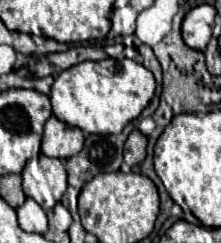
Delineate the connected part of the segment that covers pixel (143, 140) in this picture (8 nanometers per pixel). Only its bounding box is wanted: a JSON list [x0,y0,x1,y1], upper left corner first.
[123,129,147,167]

